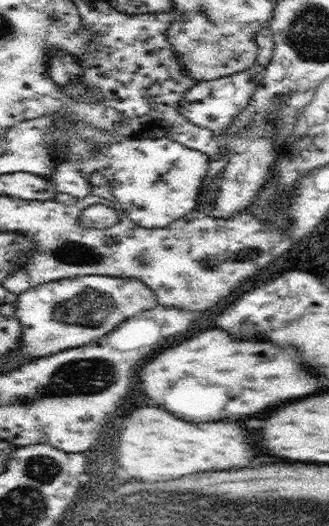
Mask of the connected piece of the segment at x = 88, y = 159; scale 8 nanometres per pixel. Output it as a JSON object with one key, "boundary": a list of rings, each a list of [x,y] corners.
{"boundary":[[[75,136],[67,140],[67,146],[61,152],[61,160],[53,168],[49,180],[51,188],[59,194],[71,194],[77,200],[89,196],[89,174],[101,172],[111,184],[113,196],[119,202],[117,210],[123,210],[129,220],[141,228],[165,228],[175,220],[181,220],[185,214],[197,210],[199,190],[207,174],[209,158],[187,146],[181,146],[169,138],[151,138],[151,140],[123,140],[95,150],[87,140]]]}

